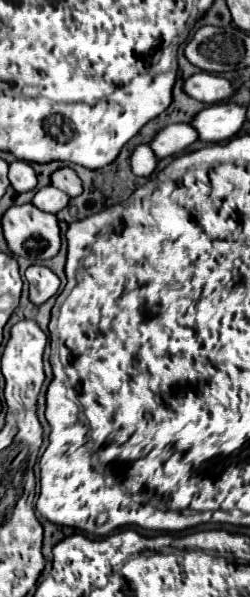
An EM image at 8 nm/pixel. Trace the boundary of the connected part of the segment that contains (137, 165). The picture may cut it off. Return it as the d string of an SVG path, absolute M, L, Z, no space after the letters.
M137 146L133 156L131 156L131 168L137 176L153 176L157 172L157 164L159 158L155 156L155 152L149 146Z

